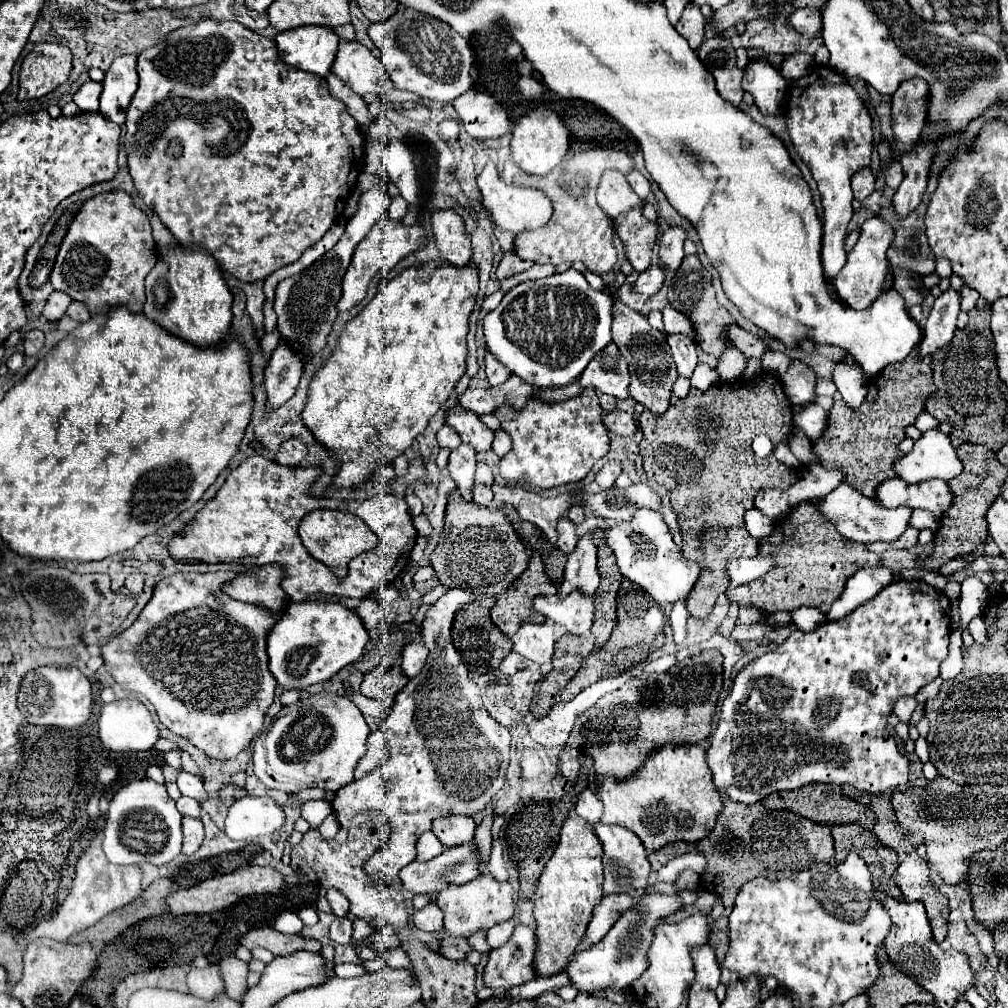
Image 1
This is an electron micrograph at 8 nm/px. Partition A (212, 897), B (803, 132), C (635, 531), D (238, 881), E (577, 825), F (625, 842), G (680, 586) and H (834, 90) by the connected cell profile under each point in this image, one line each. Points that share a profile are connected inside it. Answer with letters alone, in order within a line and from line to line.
A D
B H
C G
E
F

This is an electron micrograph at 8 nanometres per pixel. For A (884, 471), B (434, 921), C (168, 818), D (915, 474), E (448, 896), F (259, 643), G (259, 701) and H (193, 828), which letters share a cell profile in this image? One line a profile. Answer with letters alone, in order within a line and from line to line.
A
B
C
D
E
F G
H

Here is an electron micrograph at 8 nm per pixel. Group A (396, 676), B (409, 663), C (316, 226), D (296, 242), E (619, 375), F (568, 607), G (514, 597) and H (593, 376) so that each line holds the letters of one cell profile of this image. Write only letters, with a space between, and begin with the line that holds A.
A
B
C D
E H
F
G

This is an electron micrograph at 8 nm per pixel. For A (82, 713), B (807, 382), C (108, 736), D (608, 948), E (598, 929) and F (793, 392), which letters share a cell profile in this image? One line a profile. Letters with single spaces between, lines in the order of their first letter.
A
B F
C
D
E

